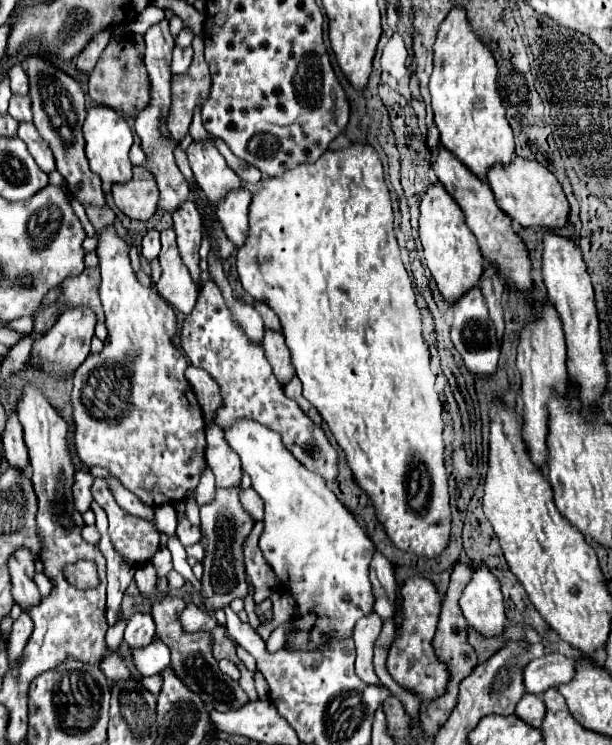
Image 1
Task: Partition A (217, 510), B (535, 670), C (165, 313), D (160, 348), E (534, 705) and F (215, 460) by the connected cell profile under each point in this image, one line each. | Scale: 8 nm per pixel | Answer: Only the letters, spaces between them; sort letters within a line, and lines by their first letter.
A
B
C D
E
F

